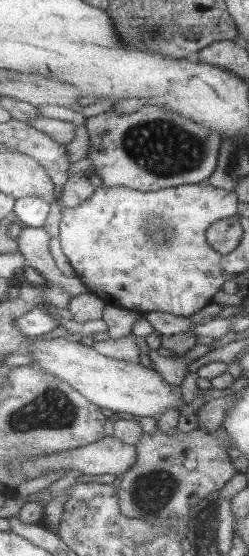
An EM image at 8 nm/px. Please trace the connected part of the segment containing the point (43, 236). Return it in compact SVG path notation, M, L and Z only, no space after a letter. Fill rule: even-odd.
M44 226L42 228L25 227L19 236L20 251L25 254L27 265L37 269L44 278L69 290L72 298L92 292L81 278L66 276L50 250L52 236Z

